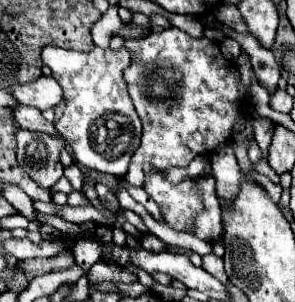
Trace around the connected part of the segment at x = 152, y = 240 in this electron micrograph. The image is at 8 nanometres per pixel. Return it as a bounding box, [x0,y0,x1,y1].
[140,234,166,252]

